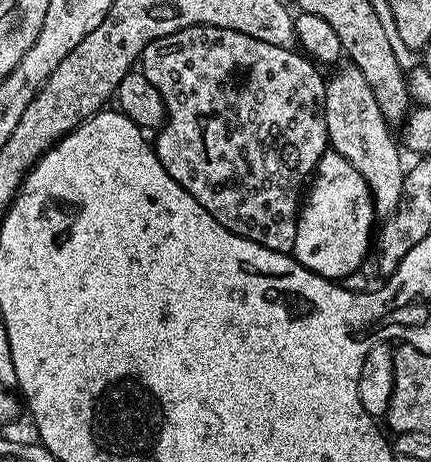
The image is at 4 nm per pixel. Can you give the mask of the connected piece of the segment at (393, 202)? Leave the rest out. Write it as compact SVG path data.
M345 65L345 68L338 73L334 79L330 78L325 85L325 128L329 134L328 146L332 150L342 155L355 170L361 174L361 180L367 181L369 192L373 195L371 204L372 210L377 211L382 217L388 217L395 213L395 209L401 200L403 193L403 181L405 180L406 164L401 164L402 148L393 140L391 124L385 119L383 113L377 105L377 101L367 81L363 77L363 73L359 73L359 69L352 65Z

